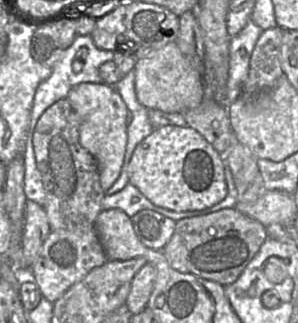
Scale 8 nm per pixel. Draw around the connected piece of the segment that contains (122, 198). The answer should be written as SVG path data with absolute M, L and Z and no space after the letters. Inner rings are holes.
M128 183L121 191L113 195L105 195L102 200L102 210L109 209L121 209L124 211L130 218L143 210L151 210L156 213L159 213L165 217L168 217L176 223L179 220L202 216L208 213L201 213L193 215L192 211L184 212L175 212L172 210L164 209L158 207L151 203L134 185Z

